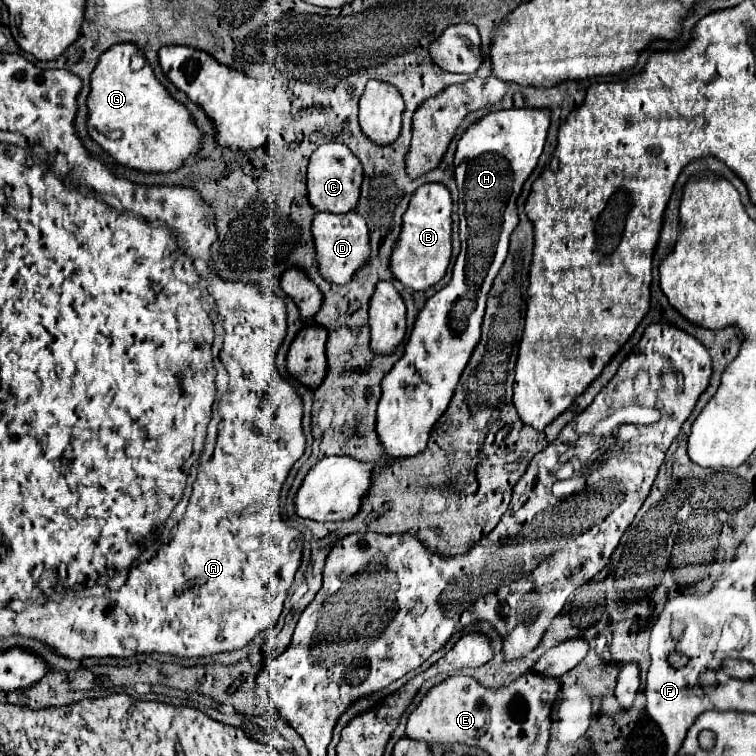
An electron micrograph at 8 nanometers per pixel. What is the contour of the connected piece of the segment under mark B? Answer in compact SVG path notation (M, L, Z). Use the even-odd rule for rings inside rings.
M443 183L421 185L403 215L403 235L391 255L393 275L409 289L423 291L443 279L451 259L451 193Z

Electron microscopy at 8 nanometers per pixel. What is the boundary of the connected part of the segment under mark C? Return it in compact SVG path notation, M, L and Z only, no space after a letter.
M325 143L313 151L307 169L307 187L309 187L309 201L315 207L315 211L329 211L329 213L353 211L359 201L361 183L363 183L361 161L347 145Z

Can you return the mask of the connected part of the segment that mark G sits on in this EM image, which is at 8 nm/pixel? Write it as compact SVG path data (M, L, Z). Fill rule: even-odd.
M117 43L101 55L91 73L91 95L87 99L89 135L121 165L139 171L169 173L179 169L189 157L197 157L203 131L195 125L189 109L175 101L155 77L149 63L139 71L131 69L131 55L135 51L135 43ZM113 129L123 131L123 139L107 139L105 131Z

